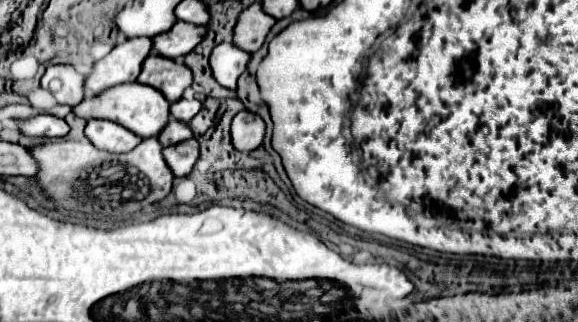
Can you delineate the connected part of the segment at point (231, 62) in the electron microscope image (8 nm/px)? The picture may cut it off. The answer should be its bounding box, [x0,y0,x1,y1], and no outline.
[210,42,252,90]

